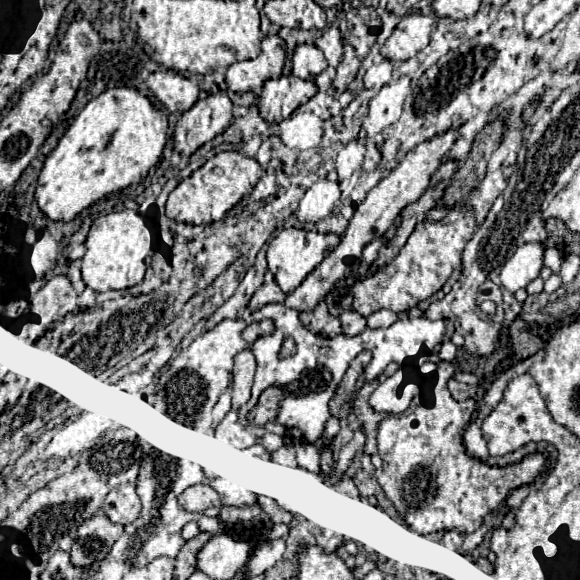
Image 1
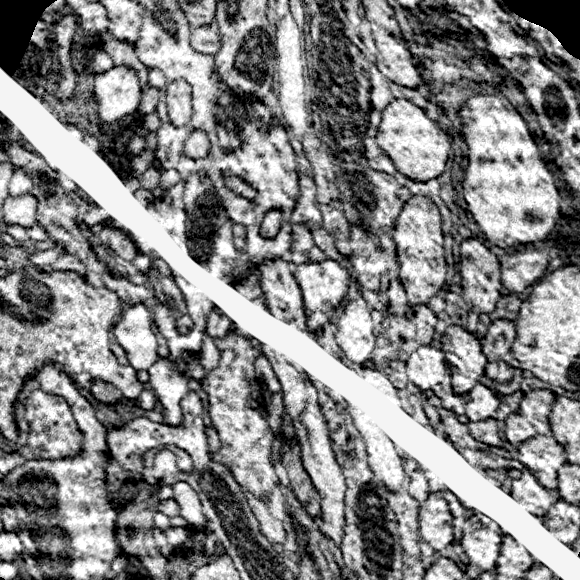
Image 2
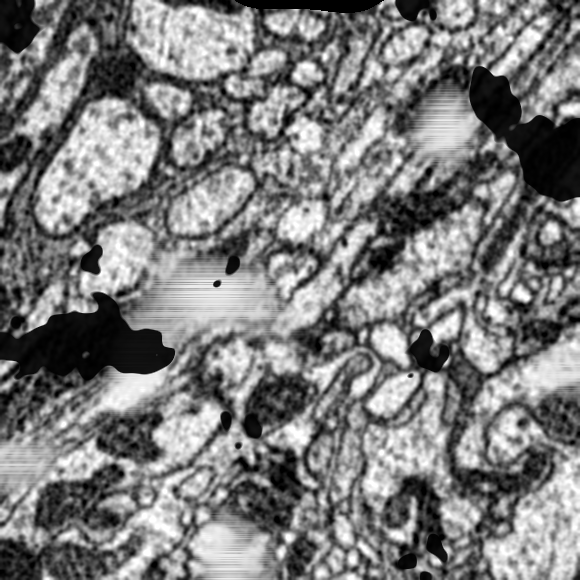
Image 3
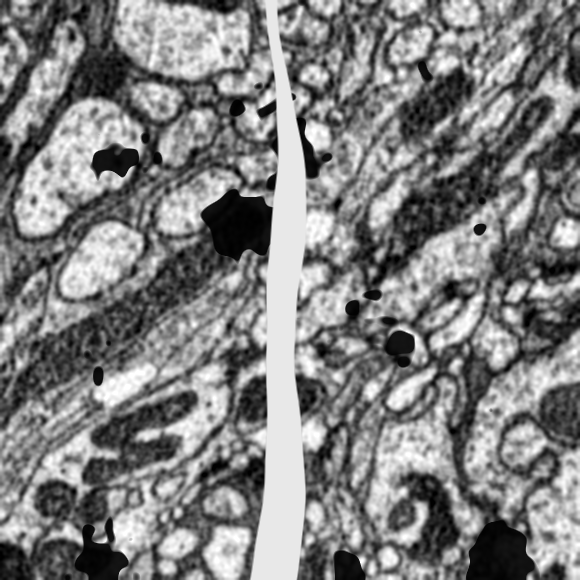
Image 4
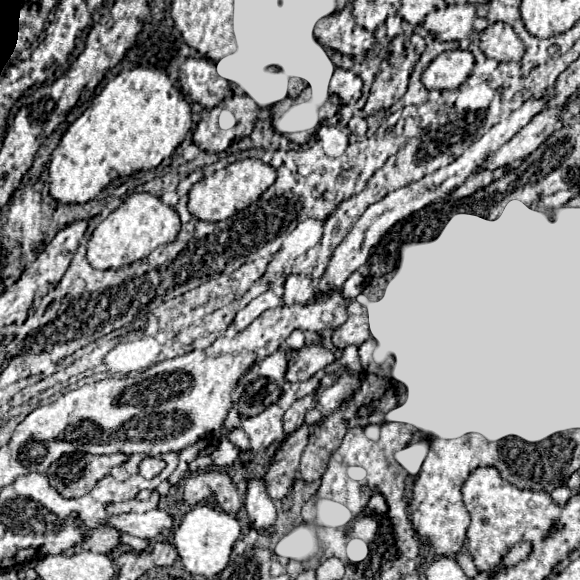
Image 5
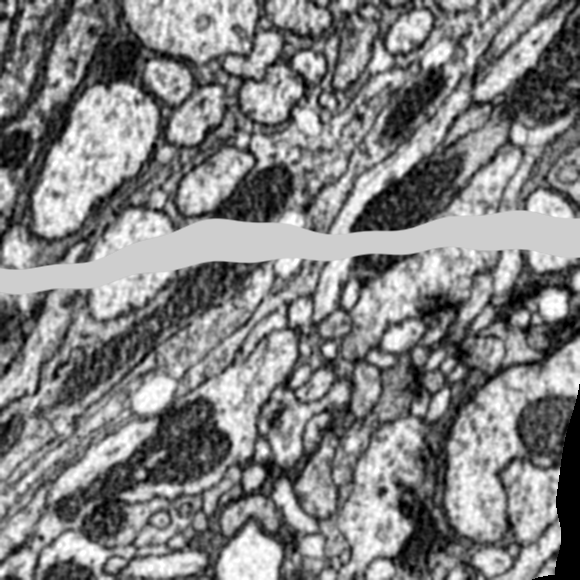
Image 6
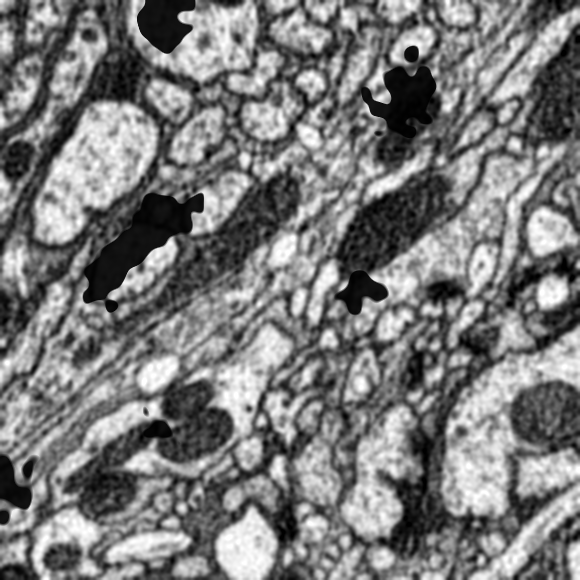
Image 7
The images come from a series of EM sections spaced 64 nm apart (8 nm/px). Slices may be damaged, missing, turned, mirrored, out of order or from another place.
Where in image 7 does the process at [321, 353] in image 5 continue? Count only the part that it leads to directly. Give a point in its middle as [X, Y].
[305, 378]

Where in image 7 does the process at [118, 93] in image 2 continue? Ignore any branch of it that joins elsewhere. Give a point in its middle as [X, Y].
[153, 544]

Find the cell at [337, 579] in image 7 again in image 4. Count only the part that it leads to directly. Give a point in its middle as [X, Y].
[406, 451]

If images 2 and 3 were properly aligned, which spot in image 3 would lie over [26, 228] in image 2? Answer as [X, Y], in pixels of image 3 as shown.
[348, 547]

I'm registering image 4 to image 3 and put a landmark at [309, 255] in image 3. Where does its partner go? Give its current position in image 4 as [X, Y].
[327, 255]

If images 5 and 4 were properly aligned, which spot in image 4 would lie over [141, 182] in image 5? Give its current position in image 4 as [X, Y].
[106, 209]

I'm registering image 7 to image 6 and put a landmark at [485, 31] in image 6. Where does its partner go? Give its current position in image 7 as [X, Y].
[486, 49]

